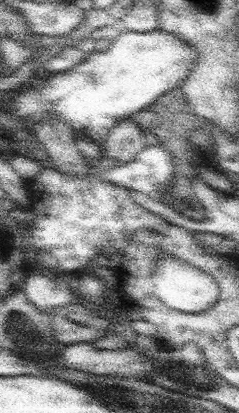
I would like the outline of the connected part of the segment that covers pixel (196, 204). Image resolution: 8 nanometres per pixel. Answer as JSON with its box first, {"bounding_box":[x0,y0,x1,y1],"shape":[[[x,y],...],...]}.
{"bounding_box":[130,88,206,222],"shape":[[[176,88],[174,92],[166,92],[164,96],[160,96],[158,100],[154,100],[154,104],[150,104],[148,108],[144,108],[142,112],[136,112],[134,116],[130,116],[130,120],[134,120],[134,124],[138,126],[138,130],[156,136],[158,142],[162,142],[164,150],[172,156],[172,164],[174,164],[172,188],[166,190],[164,202],[174,212],[182,214],[184,218],[190,218],[194,222],[204,222],[206,210],[204,210],[202,202],[198,200],[198,196],[196,196],[196,192],[192,188],[194,178],[200,178],[200,174],[190,164],[190,134],[192,134],[192,130],[198,128],[200,118],[196,118],[194,112],[192,112],[192,108],[186,104],[186,98],[182,94],[182,88]]]}

